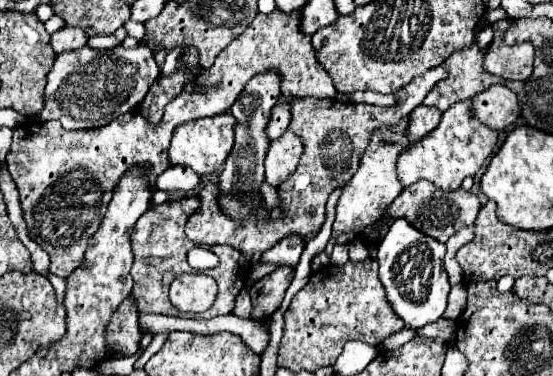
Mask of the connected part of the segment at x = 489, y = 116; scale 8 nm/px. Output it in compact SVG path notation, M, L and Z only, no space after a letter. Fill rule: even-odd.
M494 84L480 92L478 96L472 96L472 110L470 114L482 124L486 124L492 130L504 130L506 126L514 124L516 118L520 116L520 106L516 100L516 94L502 86Z

